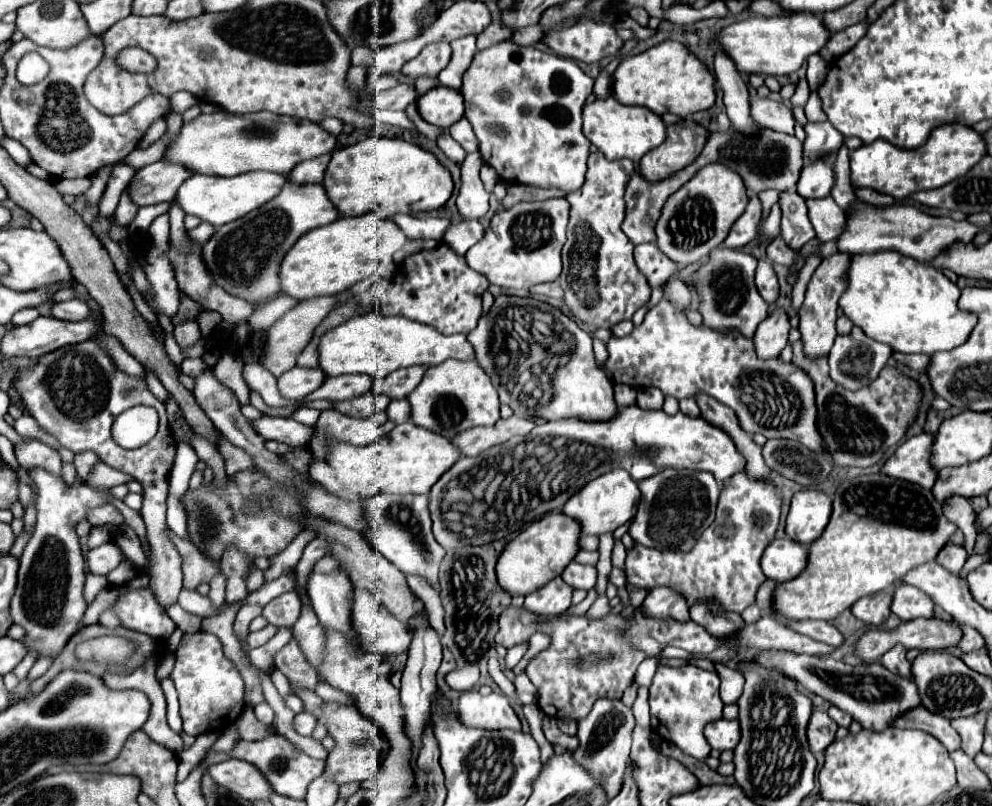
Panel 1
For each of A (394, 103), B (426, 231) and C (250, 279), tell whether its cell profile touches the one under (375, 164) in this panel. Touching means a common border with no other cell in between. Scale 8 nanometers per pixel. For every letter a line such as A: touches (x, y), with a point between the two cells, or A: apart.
A: apart
B: touches (409, 214)
C: touches (330, 200)

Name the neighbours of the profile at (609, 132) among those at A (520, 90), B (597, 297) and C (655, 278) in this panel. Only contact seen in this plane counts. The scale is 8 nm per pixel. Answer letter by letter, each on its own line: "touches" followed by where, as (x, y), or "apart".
A: touches (582, 125)
B: touches (616, 159)
C: apart

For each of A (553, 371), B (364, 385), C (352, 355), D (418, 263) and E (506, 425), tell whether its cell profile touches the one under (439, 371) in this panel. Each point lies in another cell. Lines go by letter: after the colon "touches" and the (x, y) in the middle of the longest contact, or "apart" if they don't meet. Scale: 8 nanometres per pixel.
A: touches (490, 379)
B: apart
C: touches (452, 358)
D: apart
E: touches (473, 427)

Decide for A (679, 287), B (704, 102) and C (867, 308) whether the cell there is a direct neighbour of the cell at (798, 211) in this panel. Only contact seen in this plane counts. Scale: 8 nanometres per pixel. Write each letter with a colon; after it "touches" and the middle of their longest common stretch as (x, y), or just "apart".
A: apart
B: apart
C: apart

